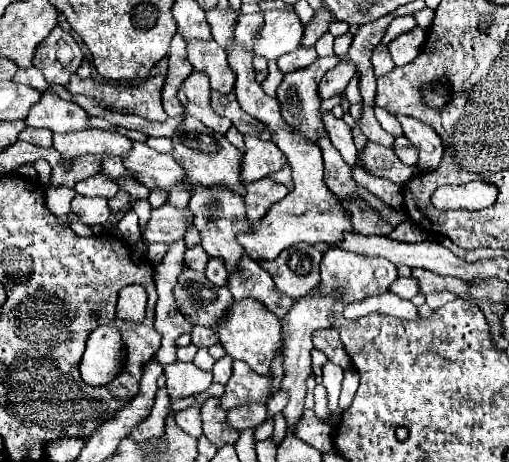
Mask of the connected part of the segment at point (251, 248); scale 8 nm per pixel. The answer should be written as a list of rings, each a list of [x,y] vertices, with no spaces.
[[[232,43],[232,51],[226,53],[228,55],[228,63],[232,67],[232,71],[238,75],[236,79],[236,99],[240,103],[240,107],[250,113],[252,117],[260,119],[274,135],[274,143],[280,147],[280,151],[288,157],[288,165],[294,171],[294,189],[282,199],[278,201],[272,209],[268,209],[266,217],[262,221],[252,223],[252,231],[238,235],[238,241],[244,245],[248,257],[252,257],[254,261],[260,259],[276,259],[276,255],[280,255],[280,251],[296,245],[296,243],[308,243],[308,245],[316,245],[316,243],[326,243],[326,245],[338,245],[342,243],[346,233],[354,233],[352,229],[352,219],[348,215],[348,211],[344,209],[342,201],[324,185],[320,171],[324,171],[322,167],[322,153],[320,147],[304,141],[302,135],[292,133],[292,129],[284,123],[284,119],[280,117],[280,103],[276,97],[270,97],[264,93],[264,89],[256,83],[254,79],[254,67],[252,67],[252,51],[240,43]]]

